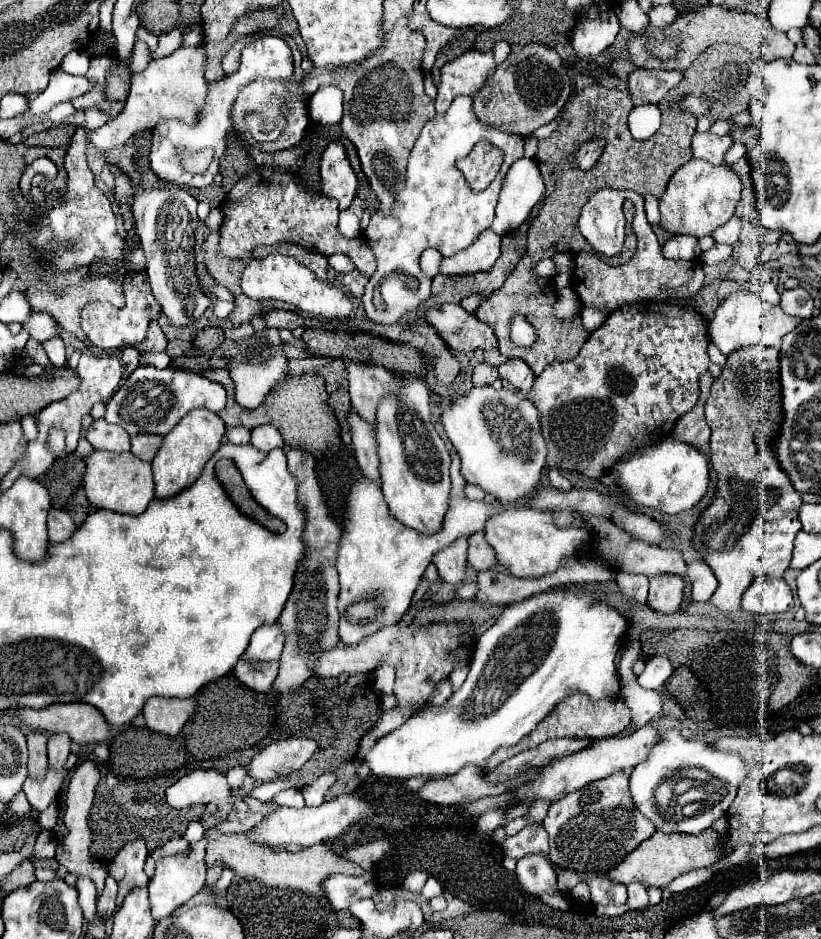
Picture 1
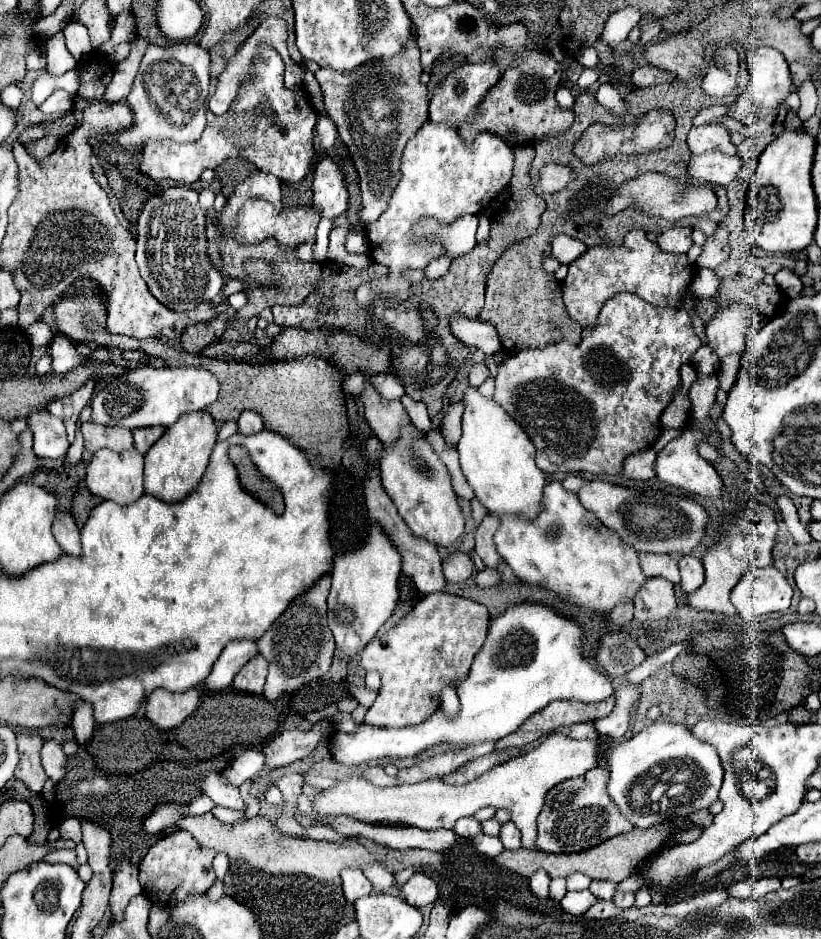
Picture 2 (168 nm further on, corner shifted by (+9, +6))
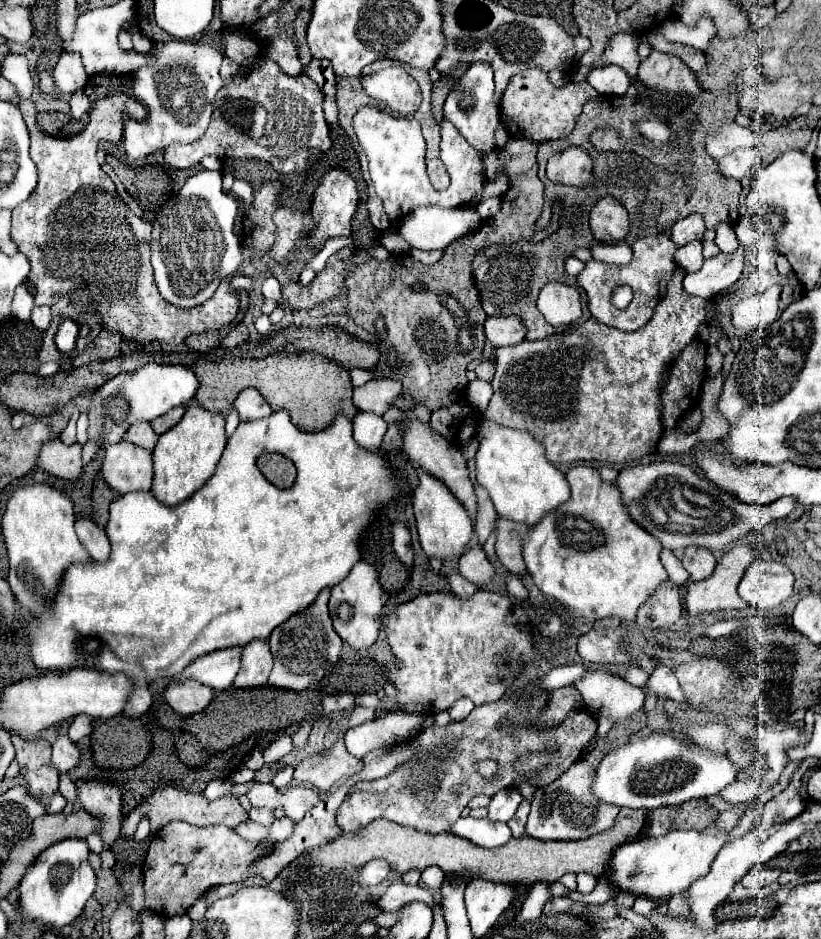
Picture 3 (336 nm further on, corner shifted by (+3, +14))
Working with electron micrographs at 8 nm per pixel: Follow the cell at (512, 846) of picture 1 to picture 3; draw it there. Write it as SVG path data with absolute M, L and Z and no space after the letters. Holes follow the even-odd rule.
M522 800L516 814L512 816L512 820L508 822L510 830L512 830L512 836L514 838L522 838L524 836L524 826L526 826L526 816L530 812L530 802L528 800Z

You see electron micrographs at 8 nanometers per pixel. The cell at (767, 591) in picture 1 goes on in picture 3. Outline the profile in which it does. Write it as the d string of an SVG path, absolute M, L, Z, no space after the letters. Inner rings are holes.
M758 558L744 572L738 594L750 606L762 612L770 612L792 594L792 586L794 576L784 564Z

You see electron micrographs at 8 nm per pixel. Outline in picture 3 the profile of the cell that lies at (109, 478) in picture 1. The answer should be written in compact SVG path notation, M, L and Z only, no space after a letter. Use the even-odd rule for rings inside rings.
M120 442L106 448L102 476L110 488L120 494L134 490L150 490L152 484L152 452L132 442Z

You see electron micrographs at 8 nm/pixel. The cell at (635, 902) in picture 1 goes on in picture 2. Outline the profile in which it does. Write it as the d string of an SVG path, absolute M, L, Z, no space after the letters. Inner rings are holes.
M618 890L612 900L614 900L614 904L616 904L618 908L622 908L622 910L632 908L632 906L634 906L634 892L622 892L622 890Z

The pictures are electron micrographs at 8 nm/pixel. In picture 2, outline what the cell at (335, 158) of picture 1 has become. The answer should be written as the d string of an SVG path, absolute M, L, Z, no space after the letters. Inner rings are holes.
M330 156L320 158L320 162L316 164L312 192L314 208L318 208L324 218L336 218L346 212L348 192L344 186L344 176Z

